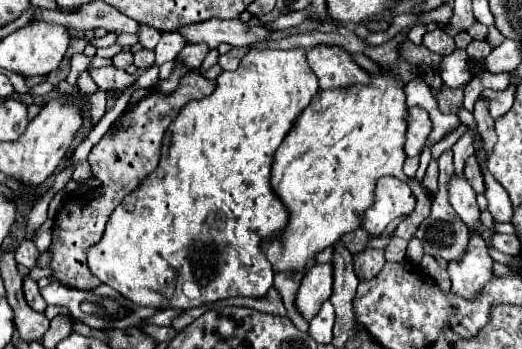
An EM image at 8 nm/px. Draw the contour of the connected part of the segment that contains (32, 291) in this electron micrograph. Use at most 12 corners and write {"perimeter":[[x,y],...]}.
{"perimeter":[[25,277],[23,291],[29,307],[43,313],[47,303],[37,283]]}

